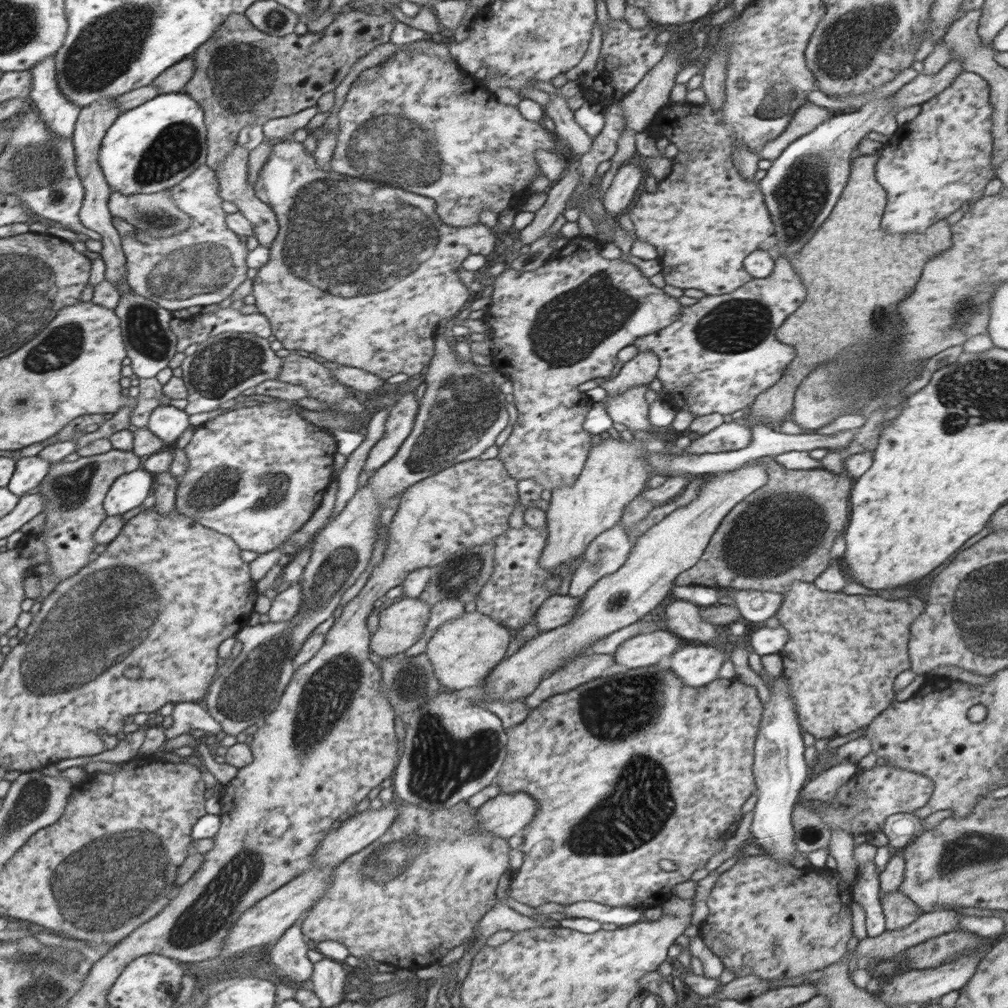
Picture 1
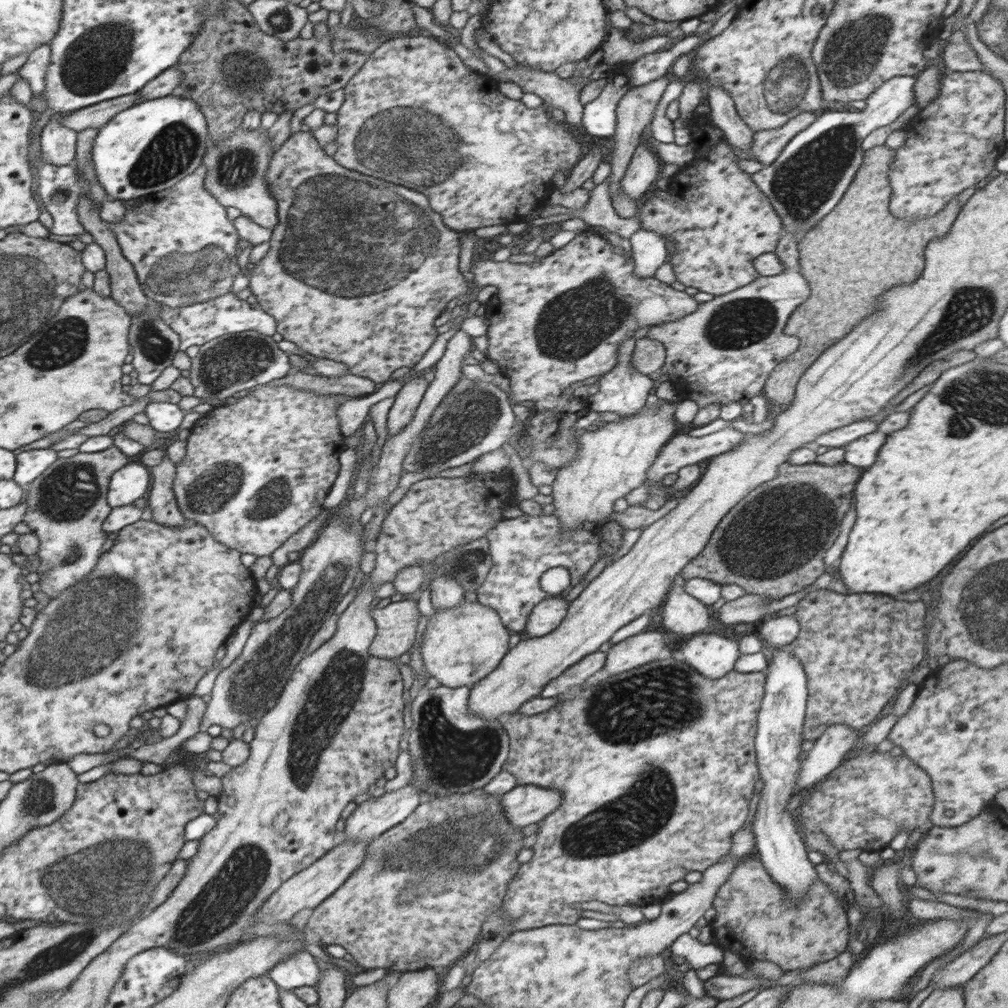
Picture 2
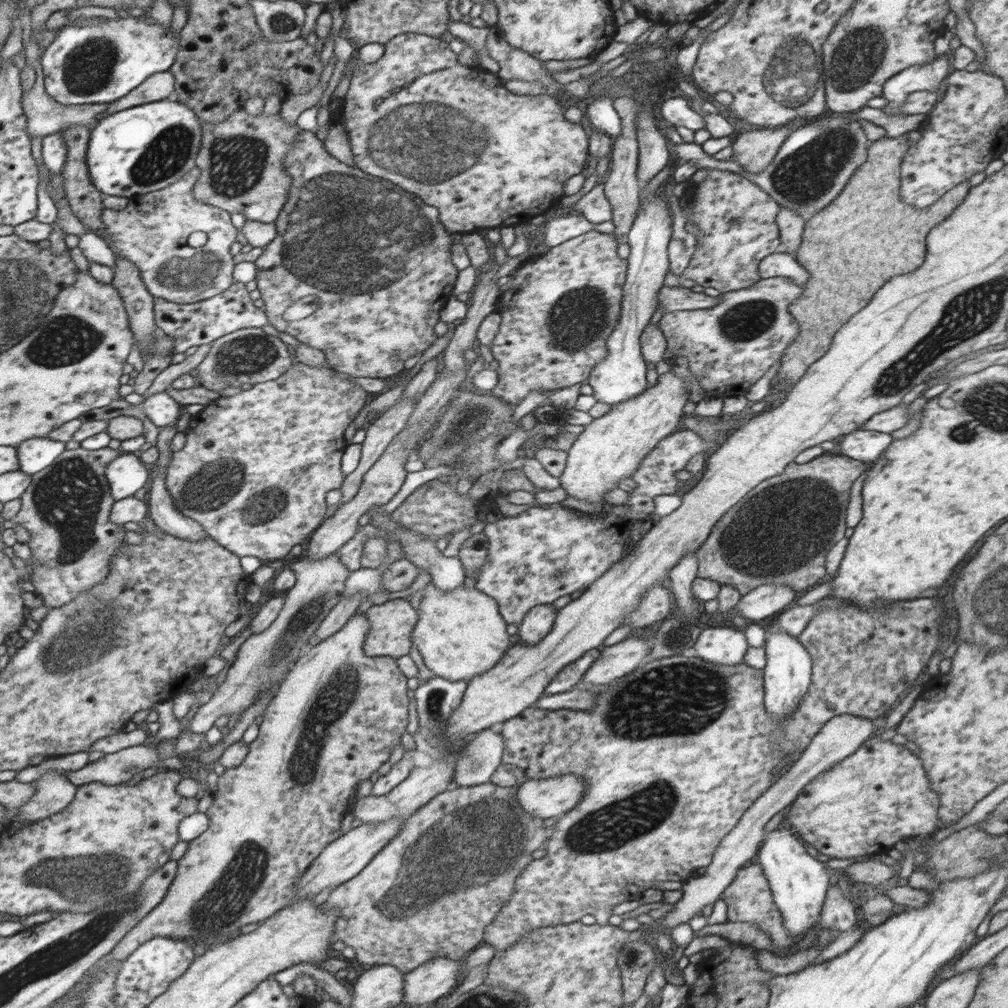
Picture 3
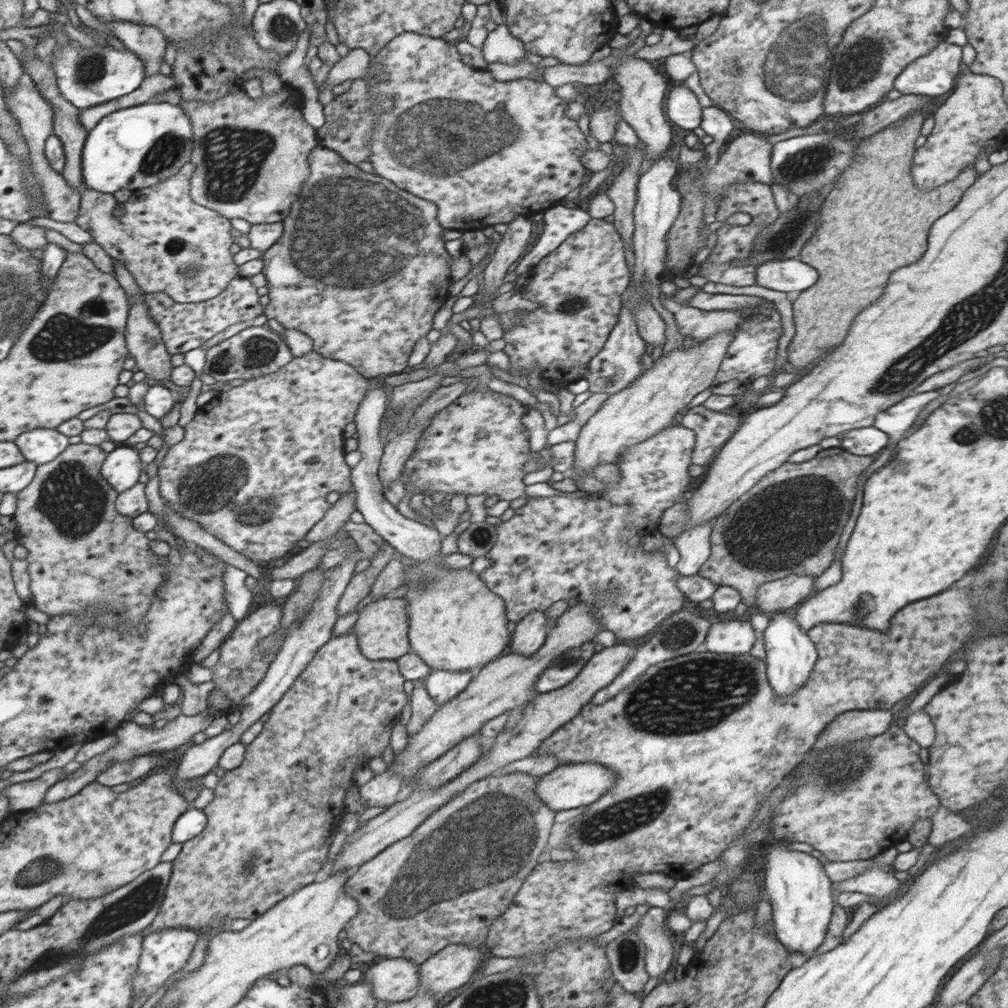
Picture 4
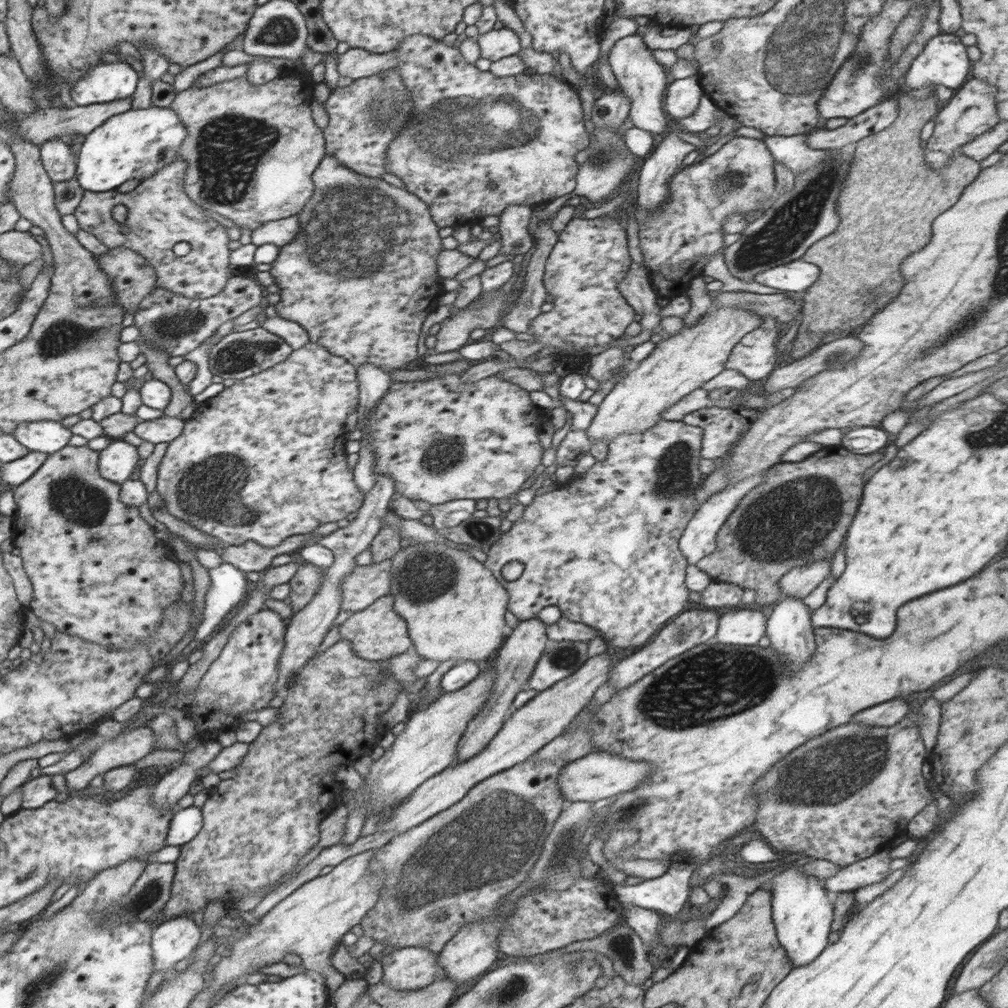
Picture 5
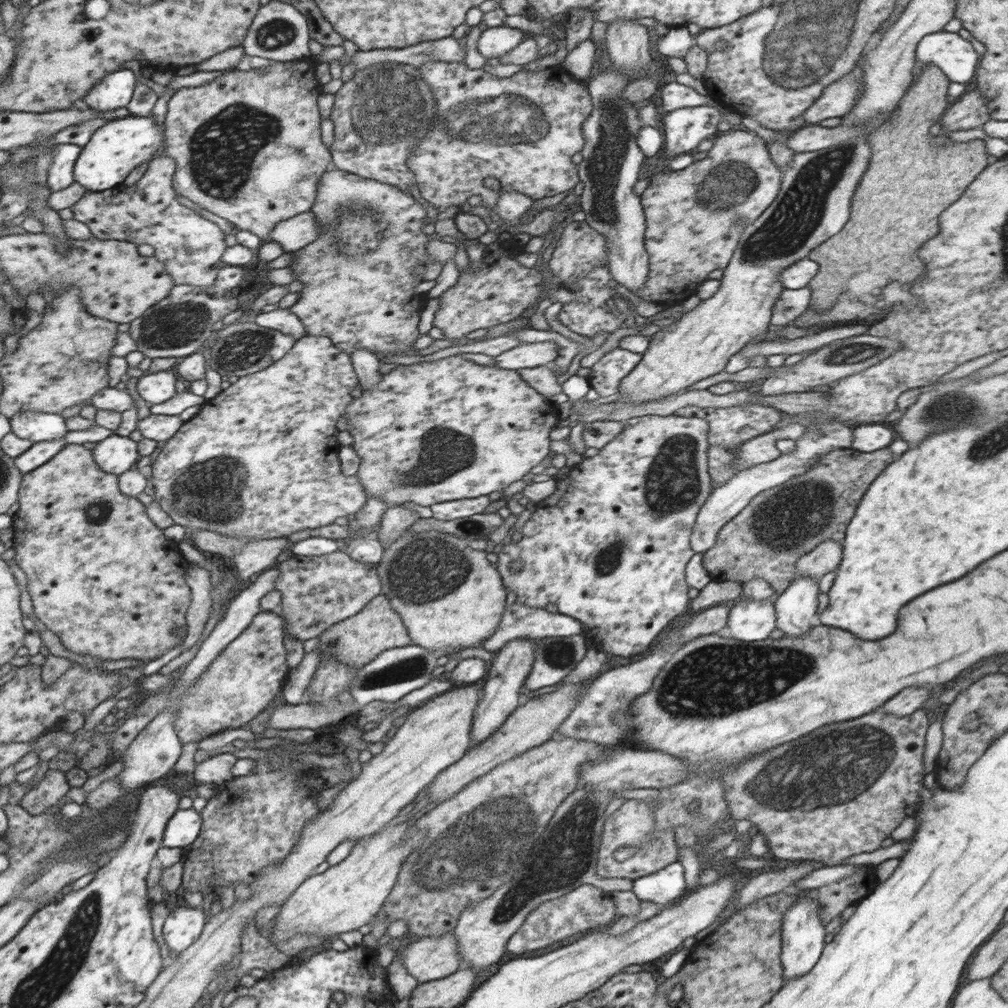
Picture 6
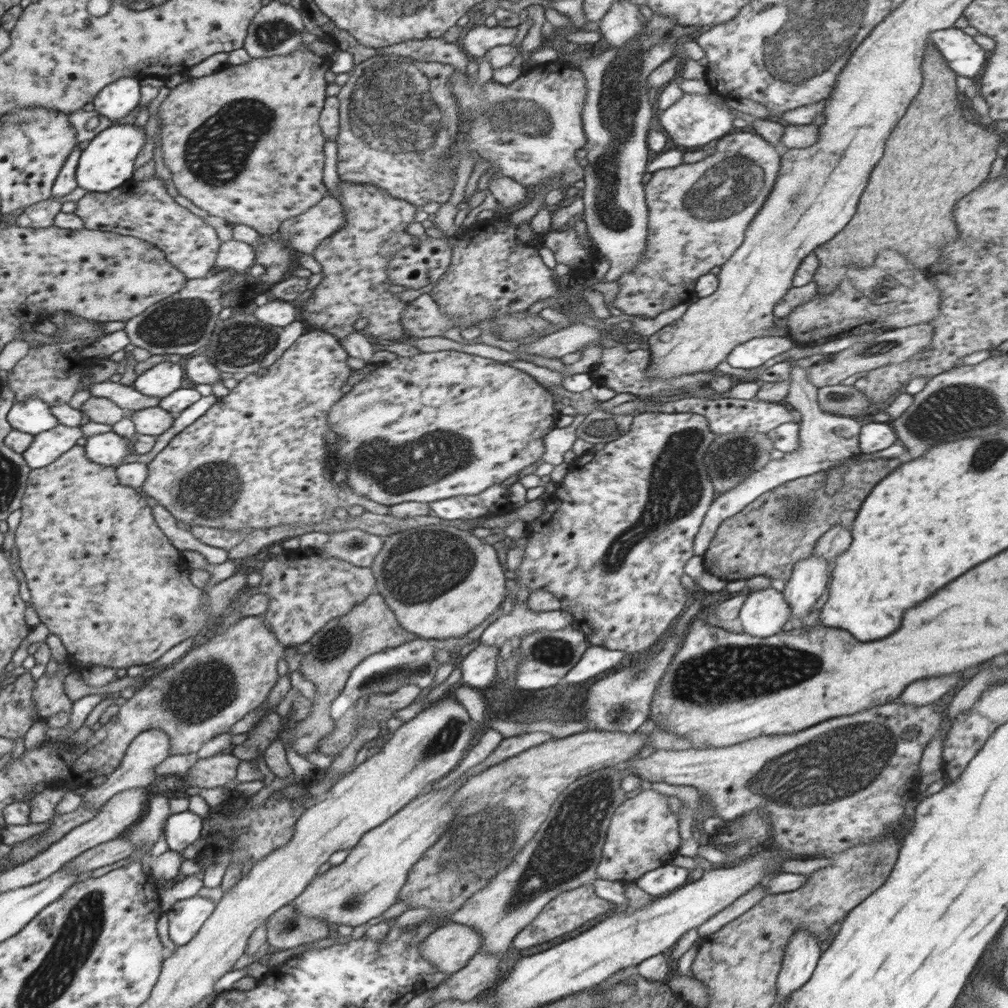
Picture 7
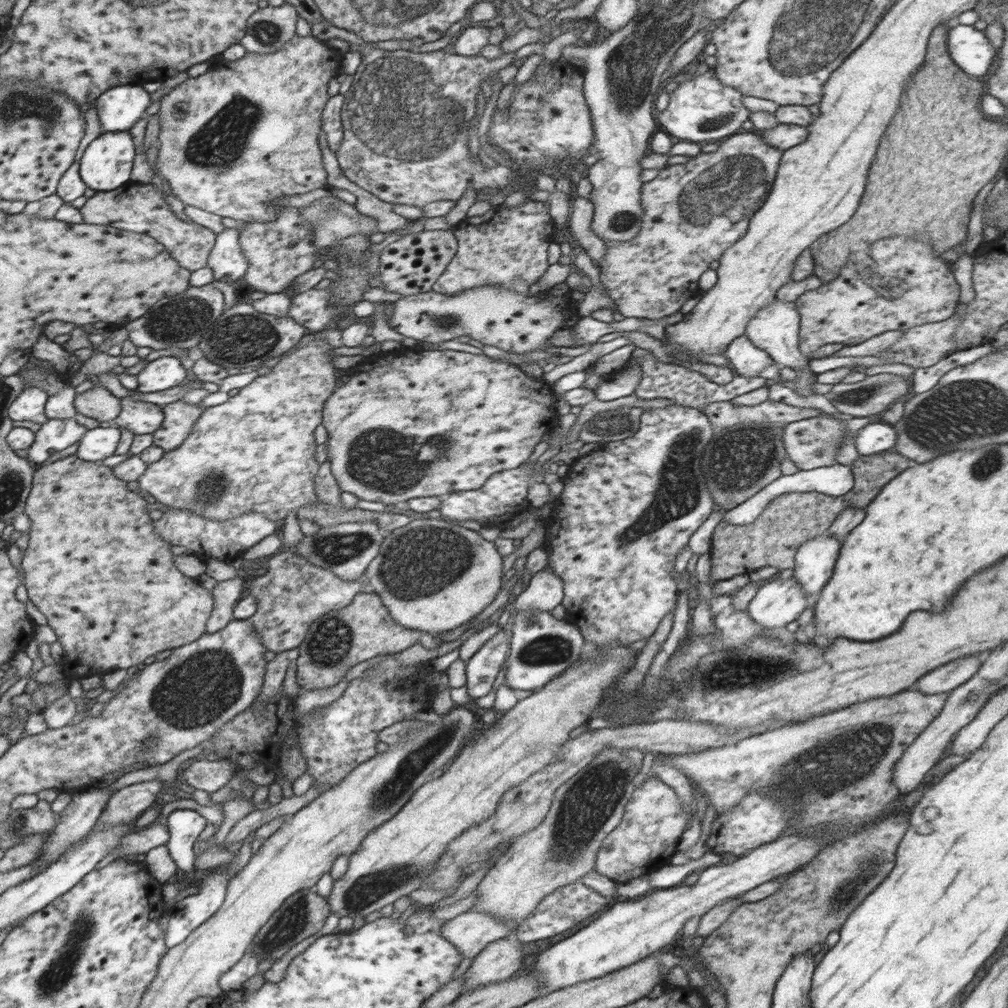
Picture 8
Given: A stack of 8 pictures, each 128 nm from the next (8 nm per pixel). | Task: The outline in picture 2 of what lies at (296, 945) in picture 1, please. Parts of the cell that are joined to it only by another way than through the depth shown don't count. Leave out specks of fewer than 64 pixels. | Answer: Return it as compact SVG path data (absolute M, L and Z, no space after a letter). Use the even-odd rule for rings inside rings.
M303 949L278 962L268 974L280 990L292 991L301 986L315 987L320 972L315 957Z

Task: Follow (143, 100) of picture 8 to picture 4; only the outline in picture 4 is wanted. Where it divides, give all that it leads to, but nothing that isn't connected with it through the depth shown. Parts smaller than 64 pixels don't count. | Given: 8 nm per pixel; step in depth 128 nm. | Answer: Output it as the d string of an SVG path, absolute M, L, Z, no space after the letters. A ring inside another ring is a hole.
M60 41L54 52L54 62L48 59L54 73L60 93L79 110L98 107L99 104L131 95L140 88L144 77L144 64L131 50L116 50L112 46L102 47L96 44L93 49L82 48L76 41Z

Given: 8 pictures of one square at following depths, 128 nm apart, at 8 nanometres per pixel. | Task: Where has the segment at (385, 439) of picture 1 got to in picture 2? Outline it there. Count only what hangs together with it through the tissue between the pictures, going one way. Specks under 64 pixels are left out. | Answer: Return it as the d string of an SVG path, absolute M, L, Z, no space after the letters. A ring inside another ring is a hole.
M416 377L408 381L393 397L394 402L387 416L386 429L388 438L396 435L410 423L410 419L416 413L416 407L420 405L423 394L428 388L428 380L424 377Z

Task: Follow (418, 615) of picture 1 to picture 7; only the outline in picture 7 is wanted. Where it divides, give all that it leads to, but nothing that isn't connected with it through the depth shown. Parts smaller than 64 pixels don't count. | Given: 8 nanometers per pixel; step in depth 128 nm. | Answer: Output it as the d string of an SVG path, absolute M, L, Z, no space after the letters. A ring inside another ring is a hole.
M376 592L368 596L361 604L354 606L348 614L328 621L326 626L309 640L312 649L304 655L298 670L308 682L312 682L316 686L311 713L292 731L290 728L286 729L282 733L282 742L284 744L292 742L292 748L302 757L315 752L319 740L326 737L328 733L332 733L332 729L334 729L335 724L330 717L331 702L345 687L352 670L368 656L388 650L388 648L396 648L396 646L406 644L416 638L414 633L408 632L400 626L394 612L385 604L385 599Z

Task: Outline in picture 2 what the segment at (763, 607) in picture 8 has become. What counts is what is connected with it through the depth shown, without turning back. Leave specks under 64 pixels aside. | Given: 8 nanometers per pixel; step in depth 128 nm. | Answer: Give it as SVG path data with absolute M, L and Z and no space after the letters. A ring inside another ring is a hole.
M698 634L692 636L680 650L684 662L705 678L721 678L733 671L740 659L738 637L720 634Z

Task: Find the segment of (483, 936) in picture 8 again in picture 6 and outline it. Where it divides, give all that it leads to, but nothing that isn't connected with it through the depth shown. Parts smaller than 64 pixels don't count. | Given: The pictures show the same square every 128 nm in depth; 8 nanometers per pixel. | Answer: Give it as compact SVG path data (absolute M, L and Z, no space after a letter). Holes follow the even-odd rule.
M453 931L436 937L414 940L408 946L396 951L395 955L402 959L404 967L416 978L418 984L446 978L463 967L462 957L458 955L458 941Z

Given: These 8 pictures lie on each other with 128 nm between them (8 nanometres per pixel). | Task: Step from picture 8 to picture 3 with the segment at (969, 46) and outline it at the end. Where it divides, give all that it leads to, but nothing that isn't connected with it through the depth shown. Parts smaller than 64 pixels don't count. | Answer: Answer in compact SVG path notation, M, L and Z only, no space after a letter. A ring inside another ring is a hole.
M953 31L953 38L948 52L938 55L929 64L905 68L899 74L892 76L883 89L883 96L888 99L887 106L882 111L887 114L896 114L897 109L904 105L907 97L917 91L936 93L940 85L950 75L950 58L961 45L960 39Z

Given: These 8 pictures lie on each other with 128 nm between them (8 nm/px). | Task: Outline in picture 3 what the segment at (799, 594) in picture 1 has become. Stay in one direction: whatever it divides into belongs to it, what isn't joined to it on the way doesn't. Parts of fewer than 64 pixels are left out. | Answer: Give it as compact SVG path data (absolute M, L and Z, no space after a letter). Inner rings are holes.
M824 598L821 603L821 609L812 616L808 626L797 637L798 641L808 649L810 656L814 656L811 683L804 698L800 699L800 703L796 705L794 713L790 713L790 715L786 715L782 719L774 719L774 717L766 713L766 707L764 707L763 670L753 668L744 663L734 664L733 666L711 664L706 660L701 660L688 654L688 658L676 655L654 660L654 662L648 661L626 677L608 684L596 694L596 700L594 700L596 701L596 708L592 708L592 710L558 709L547 711L532 706L520 712L518 716L514 716L514 718L504 722L500 732L504 742L506 742L502 763L510 763L520 767L528 775L528 778L532 779L545 779L564 775L564 773L574 773L574 775L584 778L584 783L586 783L586 792L584 792L579 804L572 811L564 814L551 827L550 836L545 841L545 844L548 845L545 849L546 855L538 860L532 860L524 868L524 874L538 876L538 884L542 884L544 878L554 878L554 874L556 874L556 878L564 876L568 882L572 882L572 880L588 880L594 886L594 892L602 892L598 902L606 902L608 906L615 906L626 900L638 899L644 890L654 888L656 883L660 883L660 881L685 881L693 875L695 869L708 866L712 862L720 841L736 826L740 817L748 811L753 802L773 785L772 782L780 776L782 768L792 764L802 754L802 751L810 744L812 737L818 734L818 731L828 720L838 716L838 714L858 714L860 717L870 719L883 716L894 702L898 702L898 698L908 688L912 688L912 684L916 684L914 680L928 669L931 658L936 654L936 650L940 648L940 642L942 642L940 628L944 626L944 602L940 602L936 598L920 598L920 600L902 602L902 614L900 614L900 604L894 604L894 608L888 608L886 612L876 612L876 610L882 610L882 608L874 604L868 610L860 609L855 605ZM866 648L870 648L872 652L868 650L868 654L866 654ZM900 652L902 652L902 666L900 666ZM866 674L868 674L868 680L854 680L854 678L866 678ZM654 704L658 708L654 708ZM664 782L666 782L666 786L664 786ZM666 788L670 788L676 794L666 794ZM622 800L632 800L634 804L616 804L616 802L622 802ZM628 884L634 884L640 890L628 890L626 888Z

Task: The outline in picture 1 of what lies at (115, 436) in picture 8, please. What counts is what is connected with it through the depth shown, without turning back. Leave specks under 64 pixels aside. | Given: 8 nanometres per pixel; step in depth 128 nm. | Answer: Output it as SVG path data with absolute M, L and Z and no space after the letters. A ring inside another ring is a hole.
M138 469L120 475L120 478L111 484L103 503L107 515L124 514L140 506L148 498L150 486L152 486L152 474L147 469Z

